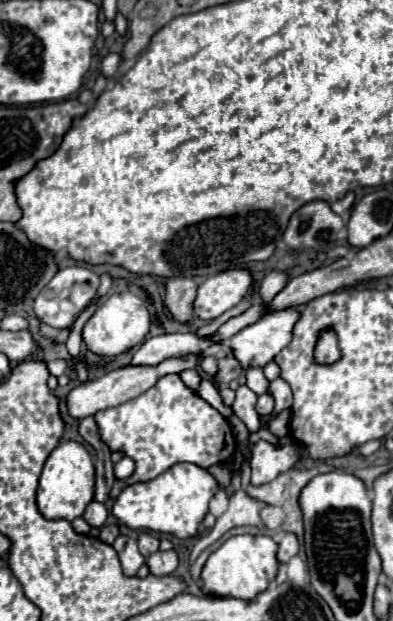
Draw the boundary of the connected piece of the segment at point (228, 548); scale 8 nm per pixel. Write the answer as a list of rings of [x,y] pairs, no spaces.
[[[242,534],[242,536],[228,538],[216,552],[210,554],[210,558],[202,570],[204,594],[208,594],[208,596],[236,596],[242,600],[256,598],[260,592],[264,592],[264,588],[270,586],[270,582],[278,574],[276,550],[278,550],[278,544],[270,536]]]

